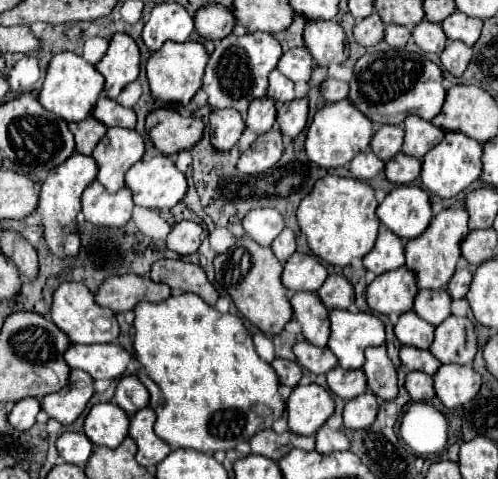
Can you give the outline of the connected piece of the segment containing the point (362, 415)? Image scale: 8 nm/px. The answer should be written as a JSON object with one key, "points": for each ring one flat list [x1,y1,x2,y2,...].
{"points":[[367,391,347,401,343,411,343,421,345,421,345,427,349,429,365,429,375,423,377,413,379,413,379,399,375,399,375,395]]}

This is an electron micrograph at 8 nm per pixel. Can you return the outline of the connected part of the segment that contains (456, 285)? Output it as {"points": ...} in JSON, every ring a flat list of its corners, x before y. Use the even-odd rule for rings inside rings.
{"points":[[469,265,457,269,455,275,449,281,449,287,447,287,447,291,451,293,451,297,453,299,463,299,467,295,467,291,469,291,471,279,473,279,473,269]]}

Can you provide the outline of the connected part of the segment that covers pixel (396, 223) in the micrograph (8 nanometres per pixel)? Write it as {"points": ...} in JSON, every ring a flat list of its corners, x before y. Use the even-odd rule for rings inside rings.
{"points":[[401,185,383,199,377,207,377,217,401,239,415,239,433,217,429,195,417,185]]}

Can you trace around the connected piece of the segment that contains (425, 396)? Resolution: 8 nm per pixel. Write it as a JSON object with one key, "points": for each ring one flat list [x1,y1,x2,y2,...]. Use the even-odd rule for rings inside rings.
{"points":[[409,371,405,379,405,389,409,391,413,401,431,401,435,397,433,377,419,371]]}

